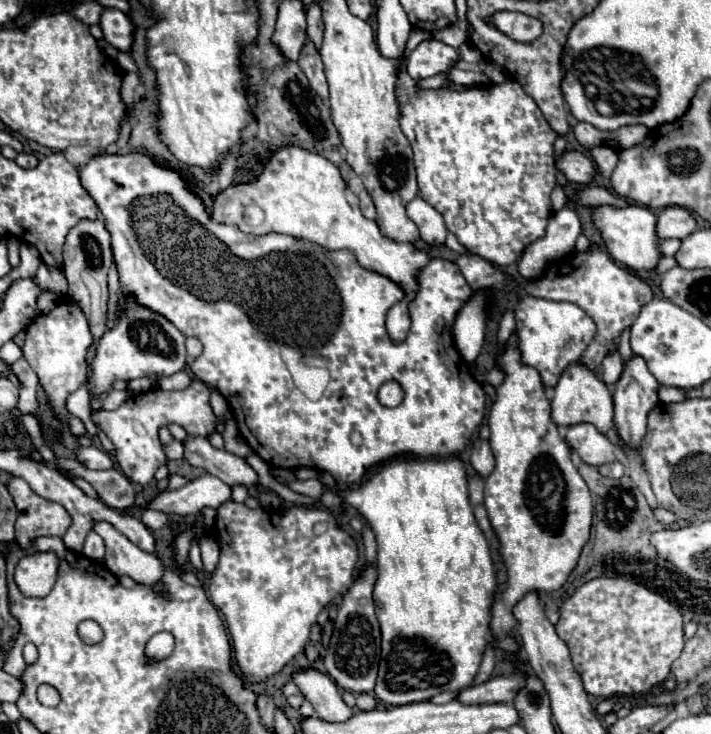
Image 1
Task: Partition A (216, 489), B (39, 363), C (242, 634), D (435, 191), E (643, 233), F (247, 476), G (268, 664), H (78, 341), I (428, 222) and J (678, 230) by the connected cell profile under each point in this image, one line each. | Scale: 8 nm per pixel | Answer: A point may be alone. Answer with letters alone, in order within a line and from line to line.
A
B H
C G
D
E
F
I
J

